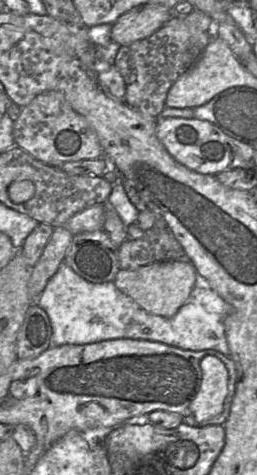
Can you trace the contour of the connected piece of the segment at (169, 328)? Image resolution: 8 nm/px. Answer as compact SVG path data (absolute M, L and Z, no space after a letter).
M63 262L56 273L50 278L46 284L43 292L40 294L38 299L34 301L39 307L41 307L50 320L52 326L52 336L51 336L51 347L58 347L65 344L72 345L86 345L96 342L113 340L113 339L138 339L138 340L150 340L155 342L161 342L170 346L174 346L183 350L192 350L192 351L202 351L202 350L215 350L226 356L230 356L230 350L226 340L225 329L224 329L224 319L230 312L230 307L224 299L222 299L215 291L209 288L205 282L200 282L198 275L198 283L192 289L189 298L187 301L179 308L174 316L171 318L164 318L161 316L153 315L141 308L131 297L122 293L113 282L104 282L104 283L91 283L84 278L77 275L65 262Z

